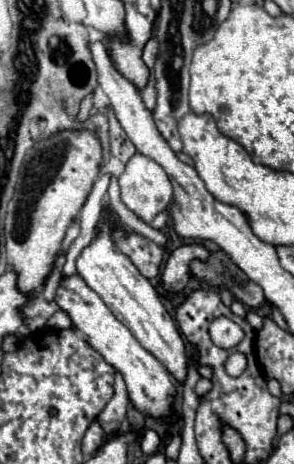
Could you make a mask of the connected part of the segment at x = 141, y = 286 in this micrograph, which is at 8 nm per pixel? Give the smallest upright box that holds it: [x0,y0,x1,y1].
[77,232,187,384]

